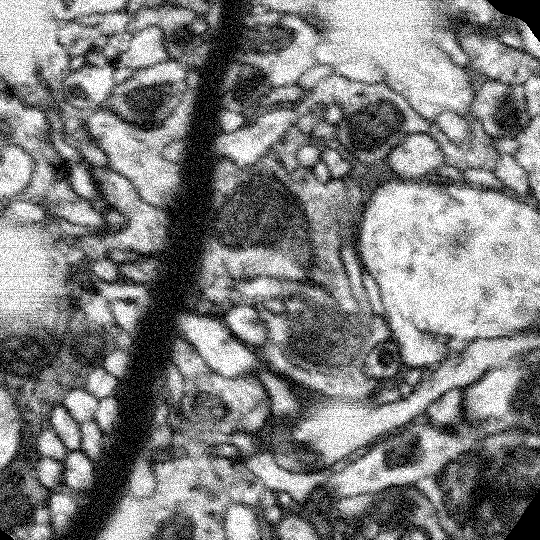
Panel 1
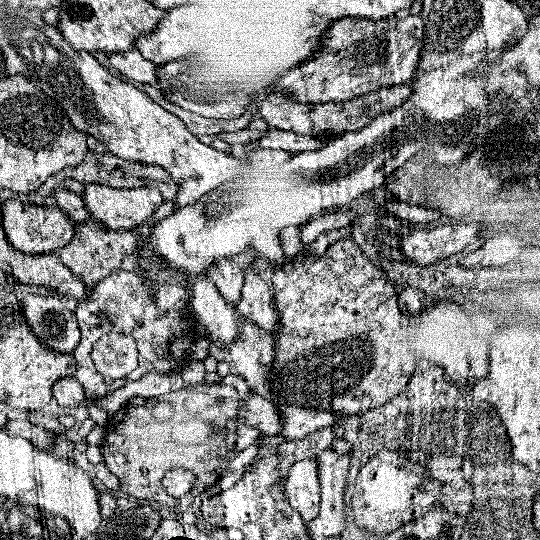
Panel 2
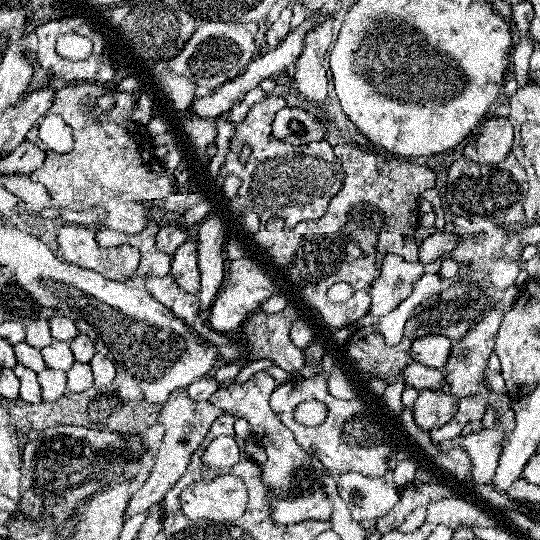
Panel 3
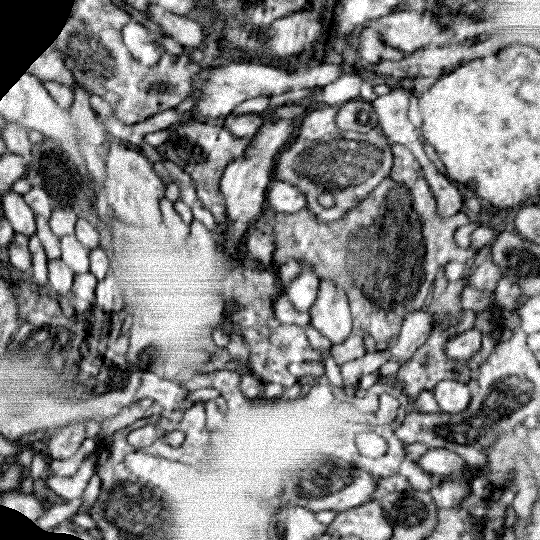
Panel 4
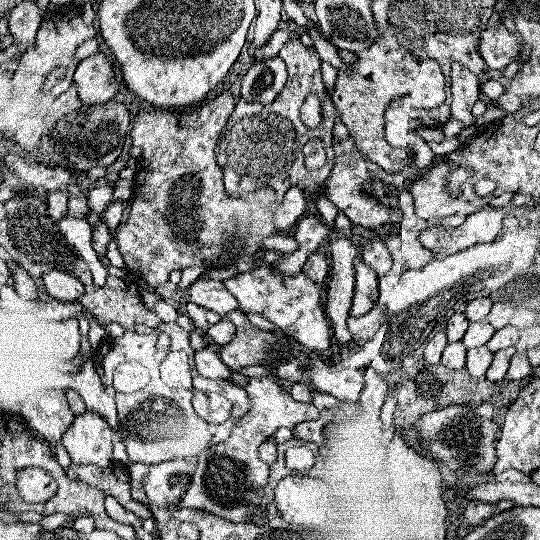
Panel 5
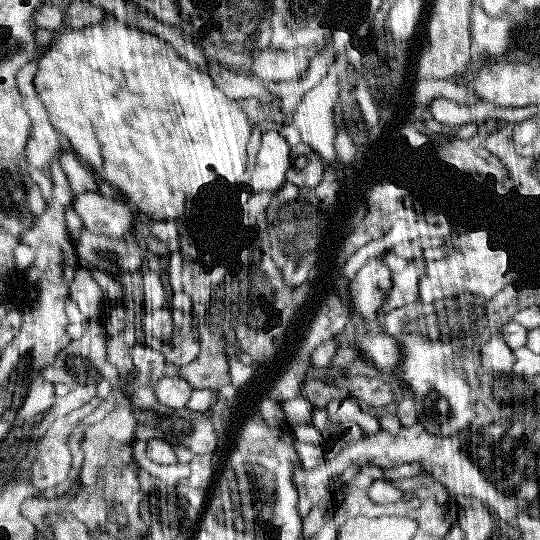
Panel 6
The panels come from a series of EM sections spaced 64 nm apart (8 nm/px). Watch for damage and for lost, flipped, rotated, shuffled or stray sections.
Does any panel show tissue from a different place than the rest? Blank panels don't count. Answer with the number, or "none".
2

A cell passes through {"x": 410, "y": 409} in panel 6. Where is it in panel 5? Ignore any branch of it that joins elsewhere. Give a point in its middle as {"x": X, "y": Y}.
{"x": 322, "y": 401}

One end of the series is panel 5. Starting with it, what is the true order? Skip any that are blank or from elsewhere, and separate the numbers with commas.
5, 3, 1, 4, 6

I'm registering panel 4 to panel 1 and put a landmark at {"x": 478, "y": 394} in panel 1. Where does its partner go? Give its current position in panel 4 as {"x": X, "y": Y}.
{"x": 414, "y": 33}

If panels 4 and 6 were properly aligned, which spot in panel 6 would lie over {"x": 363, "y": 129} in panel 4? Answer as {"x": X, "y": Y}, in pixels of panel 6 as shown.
{"x": 294, "y": 180}

